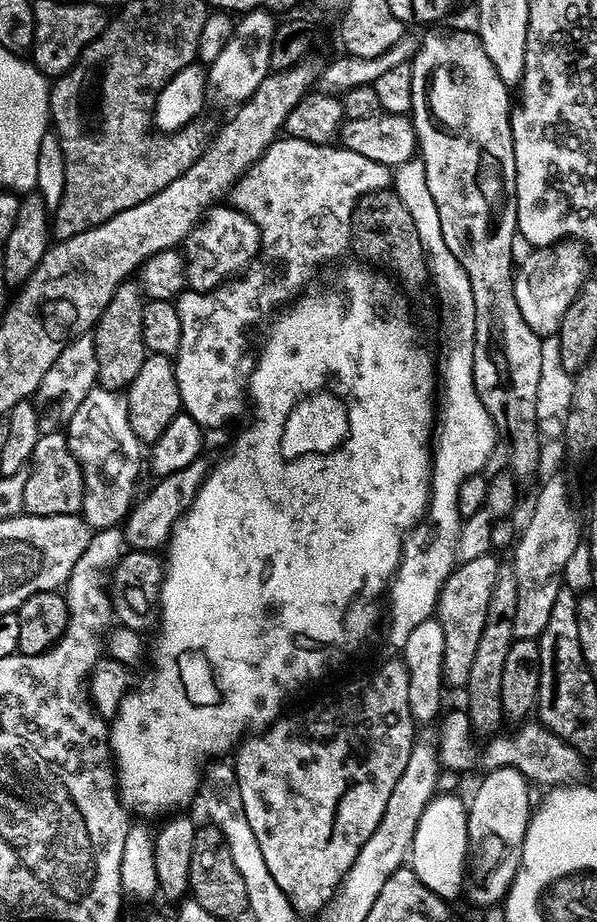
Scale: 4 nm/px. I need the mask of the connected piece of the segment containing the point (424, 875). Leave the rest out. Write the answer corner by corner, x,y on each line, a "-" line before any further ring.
436,794
429,801
421,817
418,820
417,829
414,830
414,838
410,853
410,867
414,875
434,894
441,896
443,900
452,902
460,891
465,891
464,878
469,867
469,843
468,843
468,809
465,801
460,801
456,794

